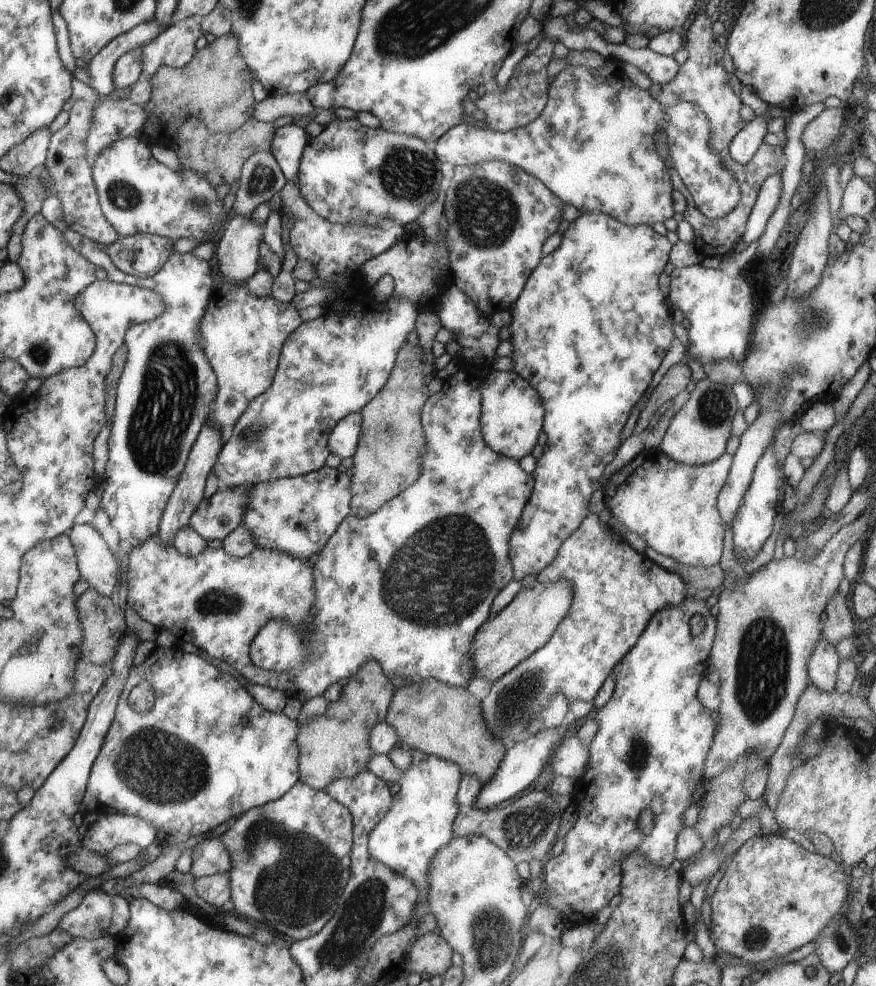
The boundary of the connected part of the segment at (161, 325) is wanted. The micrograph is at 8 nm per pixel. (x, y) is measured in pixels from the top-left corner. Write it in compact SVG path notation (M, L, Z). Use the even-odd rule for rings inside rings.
M68 228L64 231L65 237L75 250L95 267L104 268L108 279L133 287L155 290L163 296L166 303L164 312L158 318L137 324L126 331L124 343L128 349L128 362L117 384L116 407L108 439L109 459L105 466L104 478L101 480L104 488L99 494L102 497L99 506L108 514L111 525L118 532L120 542L126 550L132 550L160 533L161 518L168 506L170 495L177 487L201 428L209 420L209 404L215 402L217 396L217 375L200 348L200 324L208 310L214 280L208 261L196 258L191 252L181 254L176 251L173 251L154 276L142 278L130 275L122 272L113 263L111 256L105 250L100 250L94 241Z

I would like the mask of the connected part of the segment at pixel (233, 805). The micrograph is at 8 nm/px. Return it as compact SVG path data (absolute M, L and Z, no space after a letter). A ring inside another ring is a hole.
M158 647L153 654L148 656L142 664L133 665L126 679L121 698L117 704L116 715L112 726L109 728L108 734L105 736L105 742L101 748L100 754L97 756L96 762L93 764L91 774L89 775L88 788L86 788L85 796L81 804L84 804L84 813L92 811L94 813L123 813L133 817L140 817L142 820L153 824L158 830L161 839L169 839L170 842L180 844L186 842L192 836L198 834L210 833L232 816L240 816L252 807L261 807L270 801L280 799L286 792L298 782L298 747L296 744L296 736L298 736L299 724L294 720L286 718L284 714L274 714L264 710L240 684L238 680L232 678L232 675L222 674L220 670L216 670L212 664L208 664L206 659L194 653L184 653L182 658L174 656L175 647L167 649ZM141 680L147 680L152 686L156 696L154 697L153 706L147 710L136 709L129 702L129 694Z

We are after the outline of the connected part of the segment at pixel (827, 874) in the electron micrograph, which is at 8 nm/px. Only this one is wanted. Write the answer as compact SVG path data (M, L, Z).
M781 832L753 836L744 842L735 854L715 892L707 901L708 910L711 914L709 935L712 942L715 944L716 950L728 953L736 959L741 959L749 964L753 963L754 965L758 965L765 960L782 958L782 956L786 956L786 954L798 950L798 948L804 946L804 944L815 940L822 933L822 929L842 910L842 906L844 907L844 902L846 902L846 898L848 898L848 893L852 890L848 883L848 877L844 873L843 864L835 856L827 857L810 852L804 849L802 845L782 837Z

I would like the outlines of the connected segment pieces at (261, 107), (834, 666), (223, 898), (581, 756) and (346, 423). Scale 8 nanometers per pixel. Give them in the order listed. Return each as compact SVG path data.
M292 93L284 96L269 96L262 102L254 102L252 118L263 123L272 123L279 116L310 116L320 112L306 93Z
M822 634L809 656L807 664L809 682L820 690L834 691L839 659L837 648Z
M230 872L195 877L194 888L198 896L214 906L214 908L224 908L224 904L232 899L231 876L229 874Z
M576 737L564 738L560 746L556 747L548 764L552 772L558 776L582 776L587 769L589 749Z
M361 411L349 414L338 421L328 439L328 446L332 454L336 454L341 459L354 456L362 432L362 421Z

